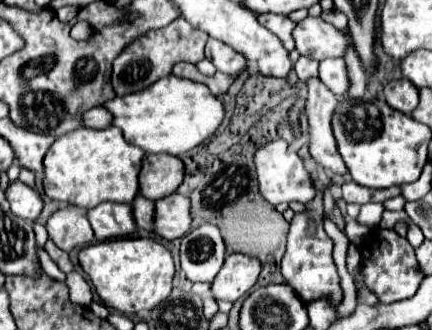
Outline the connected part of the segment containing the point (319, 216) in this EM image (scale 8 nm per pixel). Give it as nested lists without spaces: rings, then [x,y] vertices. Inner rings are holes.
[[[316,178],[314,184],[316,184],[316,196],[306,204],[306,212],[296,214],[290,222],[288,248],[282,258],[282,276],[296,290],[300,300],[304,300],[304,304],[310,304],[312,300],[334,300],[334,304],[338,304],[342,298],[342,288],[336,264],[332,260],[332,240],[324,232],[324,210],[322,210],[324,188],[316,182]]]

